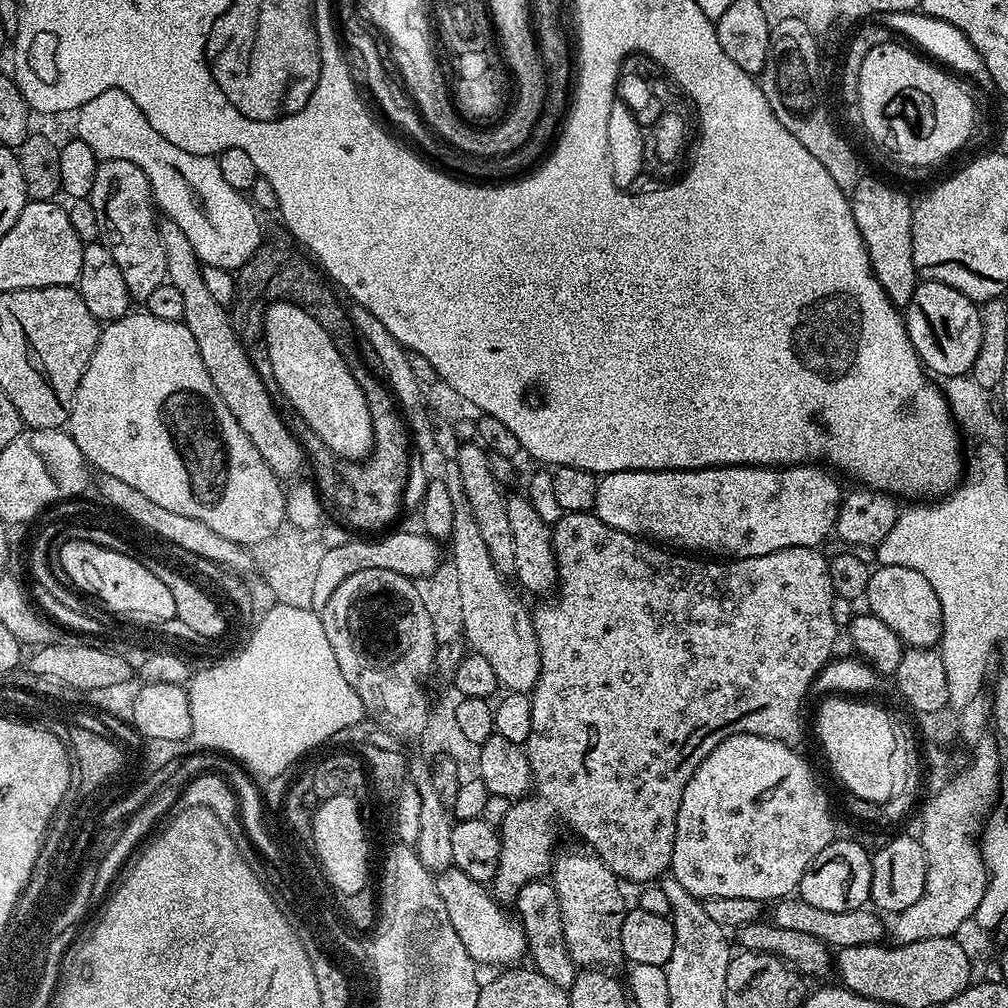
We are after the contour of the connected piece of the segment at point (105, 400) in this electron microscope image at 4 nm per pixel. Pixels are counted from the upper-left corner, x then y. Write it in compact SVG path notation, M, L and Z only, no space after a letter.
M147 310L129 311L121 320L114 320L103 325L100 337L96 343L94 354L82 374L82 382L76 391L76 397L72 403L72 413L66 425L68 435L74 438L78 450L82 450L85 460L97 473L105 476L113 476L129 486L134 486L150 502L162 506L174 514L182 514L182 518L196 518L210 526L222 538L230 538L230 542L238 542L245 546L255 546L270 539L271 536L285 527L285 489L281 481L272 473L270 466L262 462L262 454L254 450L254 442L246 438L242 426L234 422L234 414L222 402L222 394L210 382L210 374L206 374L206 366L202 366L202 354L198 354L198 342L194 342L194 334L190 334L188 327L182 322L165 322L162 318L154 318Z

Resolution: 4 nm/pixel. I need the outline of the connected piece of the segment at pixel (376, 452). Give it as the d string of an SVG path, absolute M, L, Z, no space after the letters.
M356 358L351 361L352 373L358 382L358 386L368 388L372 392L372 429L374 438L372 439L372 451L366 462L355 460L344 460L340 456L335 456L310 430L307 422L298 415L294 409L285 414L284 424L292 432L292 436L300 444L304 451L307 463L312 464L311 475L314 478L322 478L322 484L328 486L328 480L334 488L334 478L344 478L342 490L338 494L338 502L344 508L344 517L339 521L345 529L353 528L356 534L380 534L389 527L388 523L400 512L400 503L404 500L404 487L408 484L408 450L410 454L410 429L405 417L398 411L396 397L379 379L372 377L372 372L363 359Z

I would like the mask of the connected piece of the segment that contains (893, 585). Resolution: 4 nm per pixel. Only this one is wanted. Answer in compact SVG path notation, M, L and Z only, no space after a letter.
M880 566L870 578L866 597L867 611L873 616L882 618L894 634L903 640L905 645L914 648L931 648L939 645L942 634L942 606L938 594L930 587L930 582L906 566Z

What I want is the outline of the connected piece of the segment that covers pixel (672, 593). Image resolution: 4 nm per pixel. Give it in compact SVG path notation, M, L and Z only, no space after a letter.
M566 512L559 517L561 520L554 524L552 528L552 545L556 551L556 575L558 577L558 587L555 589L553 598L549 604L544 604L540 609L531 613L534 634L537 635L538 646L541 654L540 677L530 691L532 698L532 717L530 718L530 738L526 745L529 758L529 766L532 771L534 787L527 795L521 796L510 806L506 818L498 826L500 833L500 853L498 854L498 870L496 877L492 879L490 891L497 900L501 902L515 901L516 896L526 886L535 880L545 879L552 871L554 853L556 846L556 824L565 824L576 836L581 836L585 840L587 847L600 857L600 860L611 870L621 881L633 880L636 886L644 886L649 882L659 881L672 867L672 855L674 854L674 830L678 822L678 806L682 806L682 790L686 790L686 782L694 778L694 770L698 770L701 762L718 747L726 738L738 734L754 734L755 736L765 736L771 740L777 740L789 746L799 745L800 740L800 711L804 708L804 699L810 696L812 684L816 676L833 659L836 648L836 632L838 625L834 622L832 613L832 602L834 593L830 582L830 570L828 569L829 557L823 556L823 551L814 548L787 548L786 550L774 550L774 554L762 554L754 558L742 558L741 560L728 560L721 562L716 558L693 558L688 554L677 554L672 550L665 550L647 539L631 536L622 530L614 530L614 526L606 526L592 512Z

